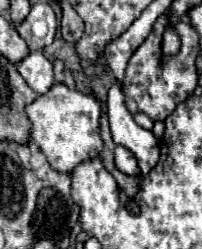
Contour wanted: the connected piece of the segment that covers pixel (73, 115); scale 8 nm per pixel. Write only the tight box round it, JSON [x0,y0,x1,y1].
[24,82,102,172]

